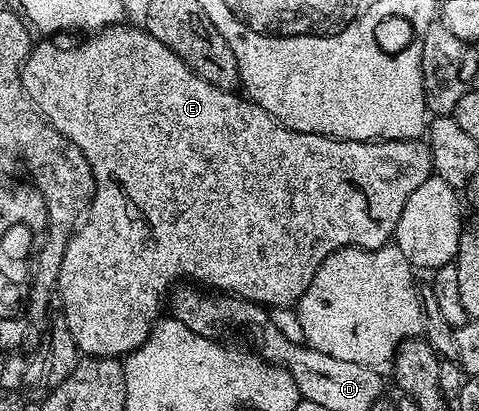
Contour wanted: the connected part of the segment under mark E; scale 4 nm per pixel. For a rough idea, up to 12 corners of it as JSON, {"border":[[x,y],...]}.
{"border":[[128,22],[20,77],[96,196],[85,357],[181,278],[288,310],[382,248],[423,139],[285,128]]}

